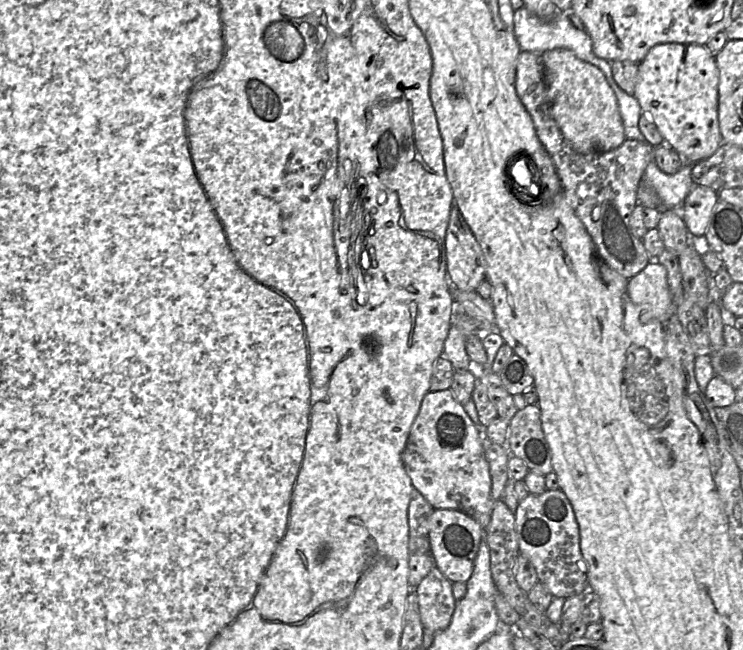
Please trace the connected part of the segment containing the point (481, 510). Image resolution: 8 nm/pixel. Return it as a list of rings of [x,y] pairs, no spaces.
[[[450,389],[428,391],[402,452],[404,469],[434,509],[464,512],[485,529],[492,513],[491,477],[478,429]]]

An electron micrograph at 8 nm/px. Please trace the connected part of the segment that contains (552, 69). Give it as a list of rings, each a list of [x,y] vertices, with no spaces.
[[[567,49],[542,55],[551,114],[563,137],[579,153],[602,153],[618,148],[626,139],[617,97],[604,73]]]

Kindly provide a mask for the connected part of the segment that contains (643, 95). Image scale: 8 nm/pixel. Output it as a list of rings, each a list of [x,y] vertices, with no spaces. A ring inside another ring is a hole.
[[[663,43],[653,46],[638,64],[634,97],[643,113],[655,123],[664,143],[674,149],[686,163],[695,164],[711,157],[723,143],[718,120],[719,71],[715,57],[704,45]]]

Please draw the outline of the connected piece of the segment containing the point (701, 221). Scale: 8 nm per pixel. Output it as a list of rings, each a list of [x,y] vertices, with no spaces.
[[[694,185],[686,196],[680,213],[691,236],[703,236],[707,230],[718,193],[705,186]]]

